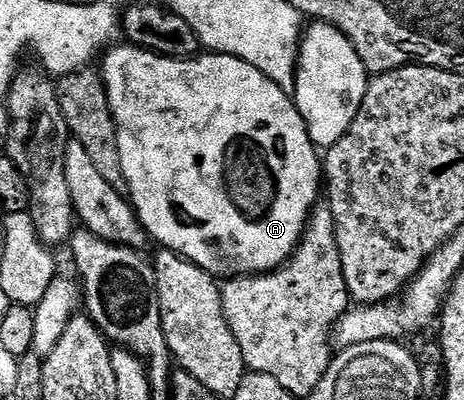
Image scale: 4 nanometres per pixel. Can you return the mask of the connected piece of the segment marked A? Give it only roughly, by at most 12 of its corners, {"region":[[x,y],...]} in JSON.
{"region":[[116,45],[143,228],[217,277],[296,253],[322,155],[229,55]]}

